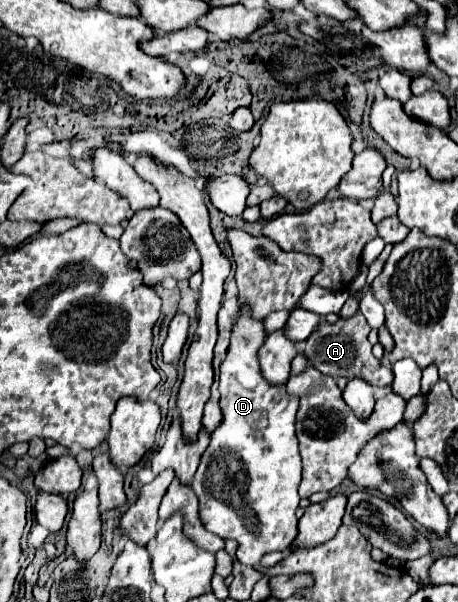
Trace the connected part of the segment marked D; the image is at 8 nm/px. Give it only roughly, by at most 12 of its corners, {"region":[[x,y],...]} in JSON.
{"region":[[239,306],[191,488],[245,566],[297,536],[297,396]]}

